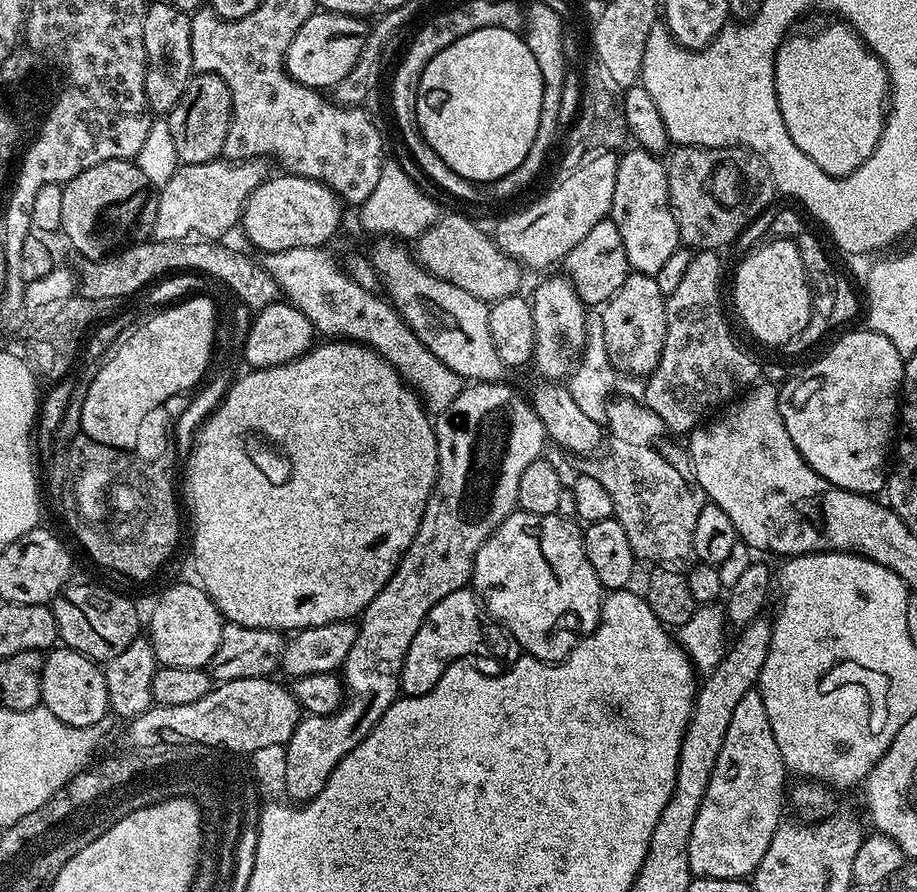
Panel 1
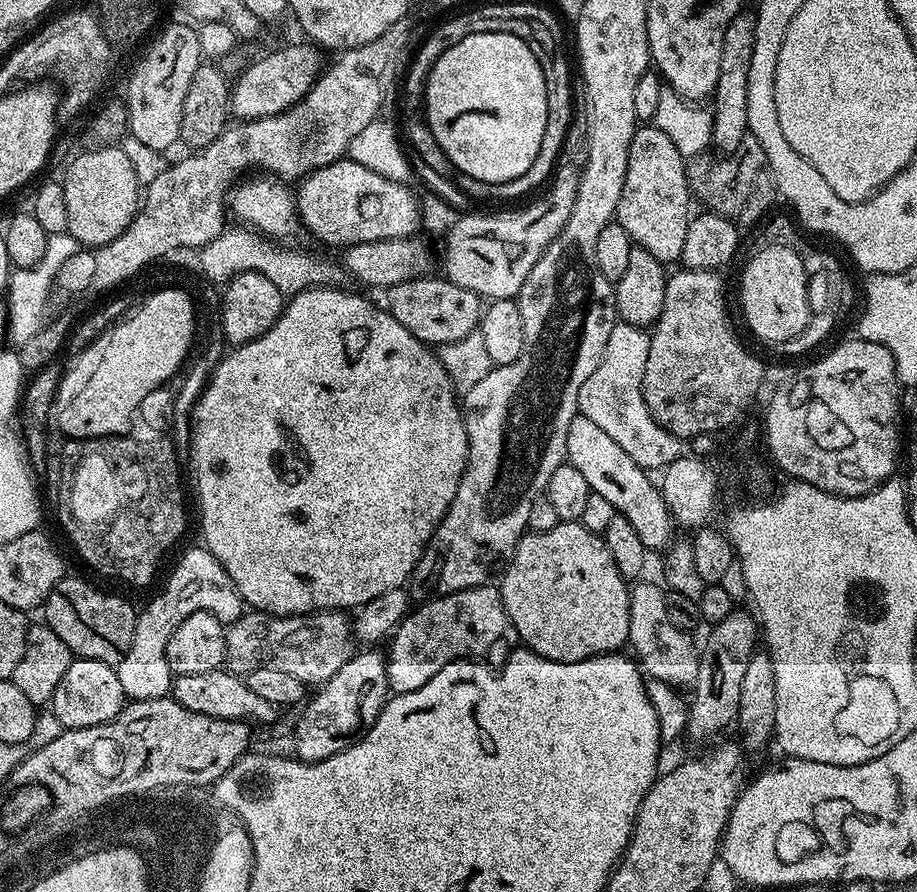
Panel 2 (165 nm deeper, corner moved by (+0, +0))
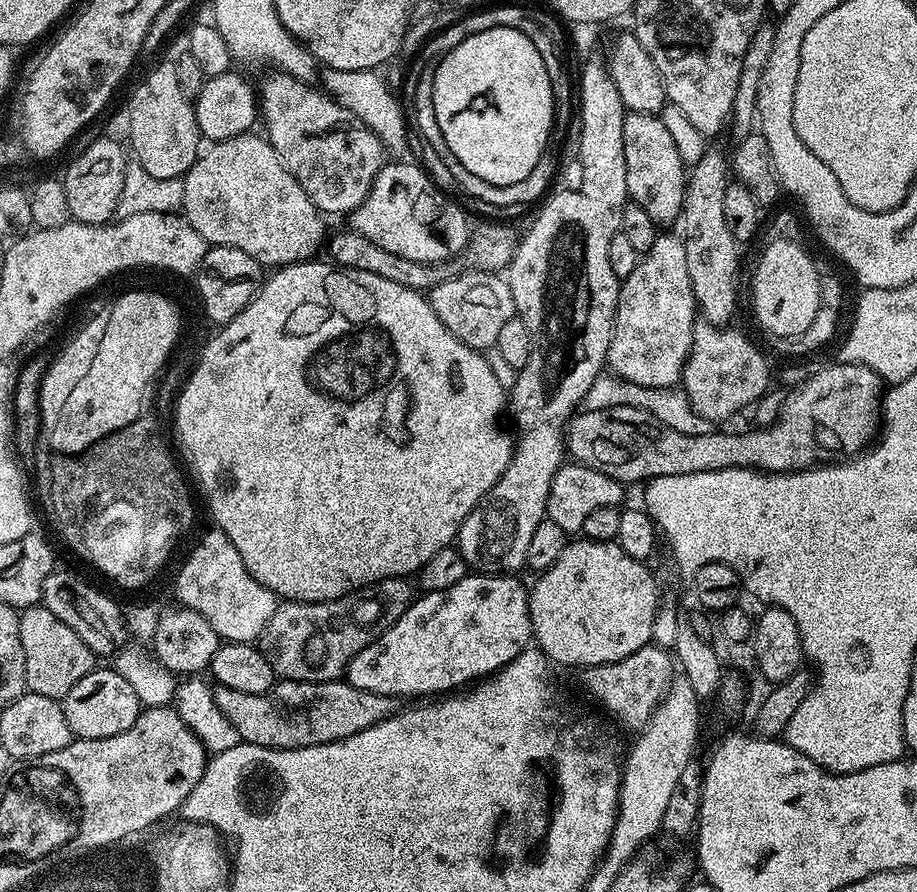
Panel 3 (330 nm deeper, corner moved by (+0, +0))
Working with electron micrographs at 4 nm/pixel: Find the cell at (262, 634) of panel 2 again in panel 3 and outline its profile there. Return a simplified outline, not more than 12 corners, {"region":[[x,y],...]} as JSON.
{"region":[[396,576],[277,603],[258,647],[277,677],[339,680],[412,605]]}

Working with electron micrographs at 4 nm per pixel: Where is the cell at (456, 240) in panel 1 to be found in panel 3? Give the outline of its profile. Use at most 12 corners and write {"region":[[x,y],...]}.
{"region":[[263,135],[217,140],[182,178],[209,246],[308,262],[320,209]]}

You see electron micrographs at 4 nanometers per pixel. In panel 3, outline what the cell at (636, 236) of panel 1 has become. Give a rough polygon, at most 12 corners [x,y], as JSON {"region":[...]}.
{"region":[[628,112],[629,201],[656,225],[684,208],[686,165],[660,116]]}

